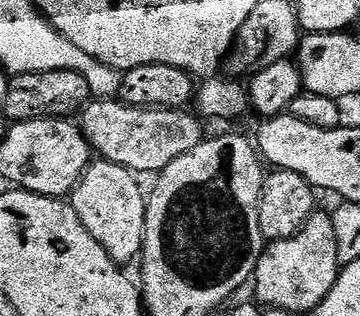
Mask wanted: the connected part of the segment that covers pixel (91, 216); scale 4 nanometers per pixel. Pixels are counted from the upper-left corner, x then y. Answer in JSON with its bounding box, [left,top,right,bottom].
[68,158,148,265]

